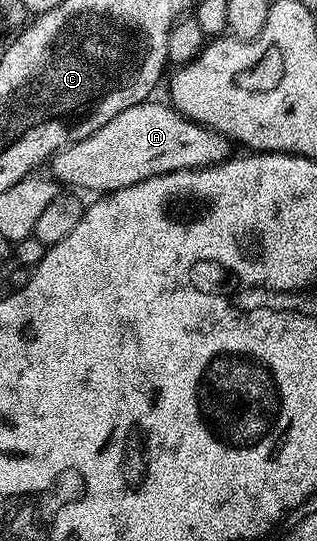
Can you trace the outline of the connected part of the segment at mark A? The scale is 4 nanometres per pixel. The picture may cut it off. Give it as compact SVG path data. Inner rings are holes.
M154 101L124 108L120 116L112 116L112 120L108 120L104 128L92 132L92 136L59 150L48 163L49 173L59 183L67 182L82 190L113 192L161 174L215 166L231 157L230 139L185 118L173 105L161 106Z

